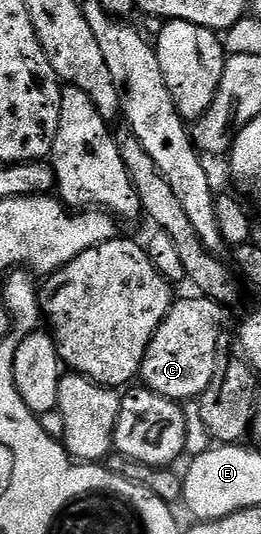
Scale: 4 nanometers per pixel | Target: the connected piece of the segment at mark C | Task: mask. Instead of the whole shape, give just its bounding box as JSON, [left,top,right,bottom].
[139,296,225,403]

